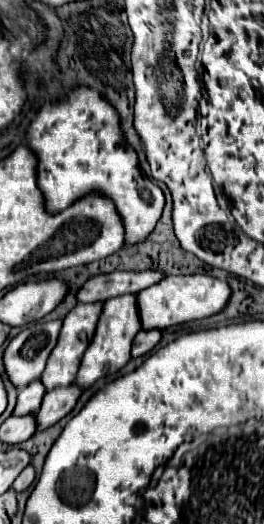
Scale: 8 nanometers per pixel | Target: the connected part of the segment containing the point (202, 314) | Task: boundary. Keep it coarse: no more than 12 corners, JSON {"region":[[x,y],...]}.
{"region":[[166,276],[136,294],[142,330],[220,312],[230,286]]}

